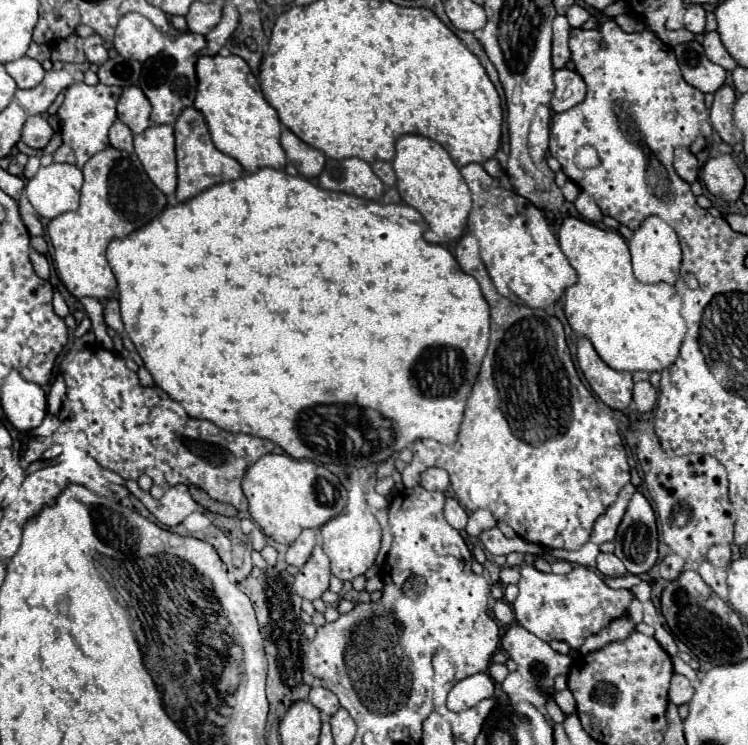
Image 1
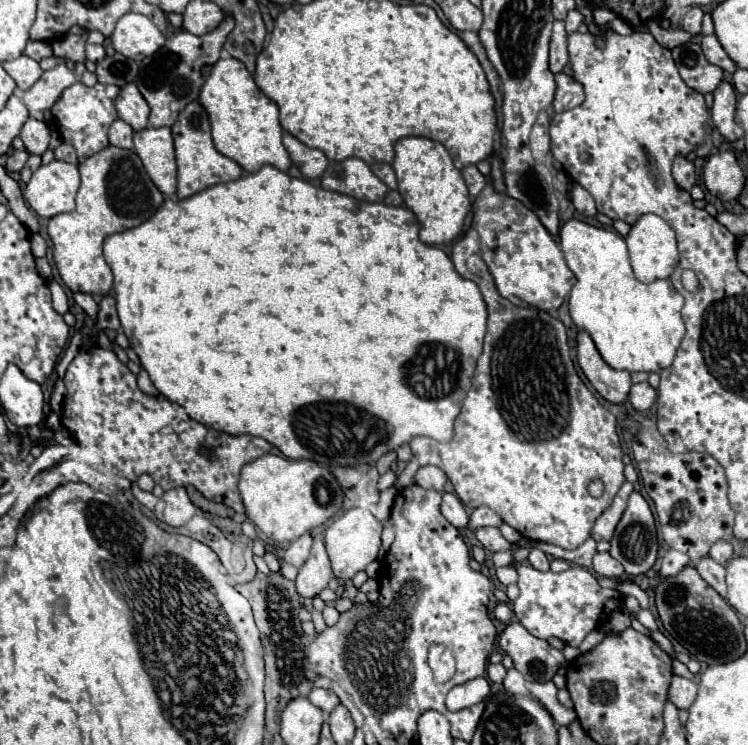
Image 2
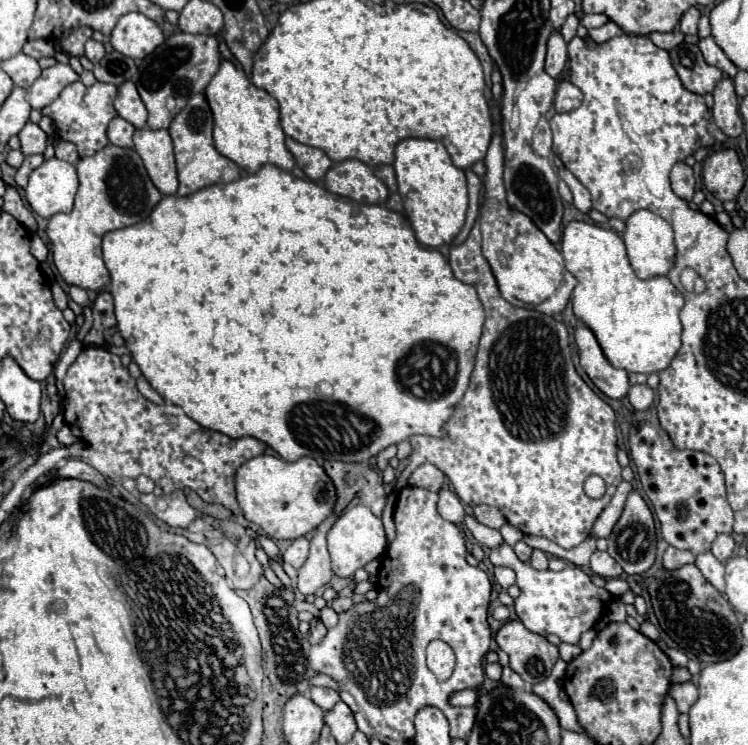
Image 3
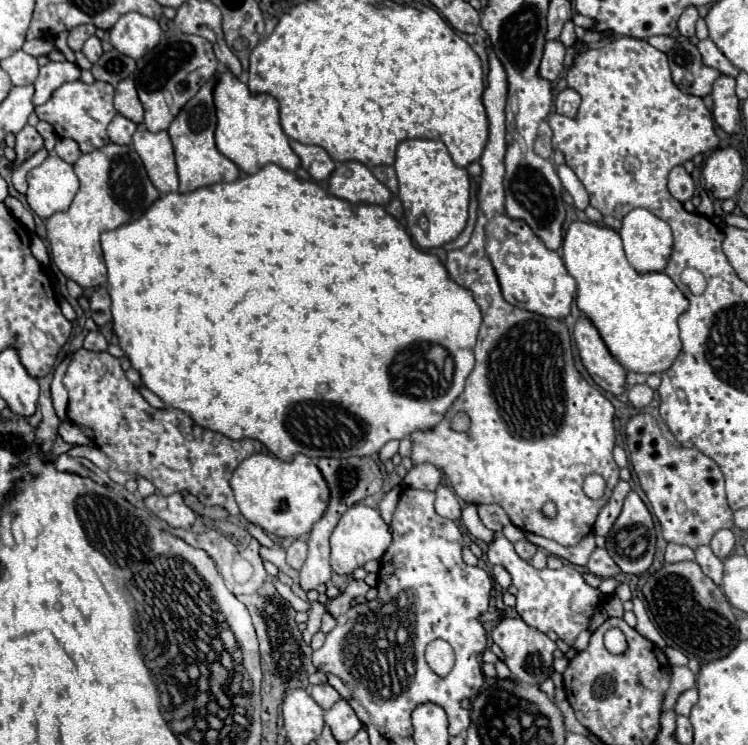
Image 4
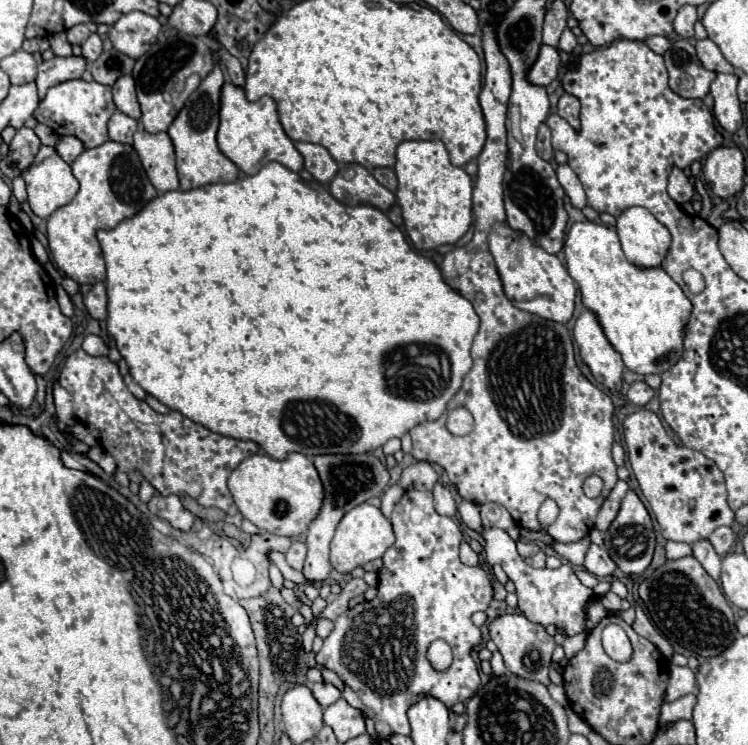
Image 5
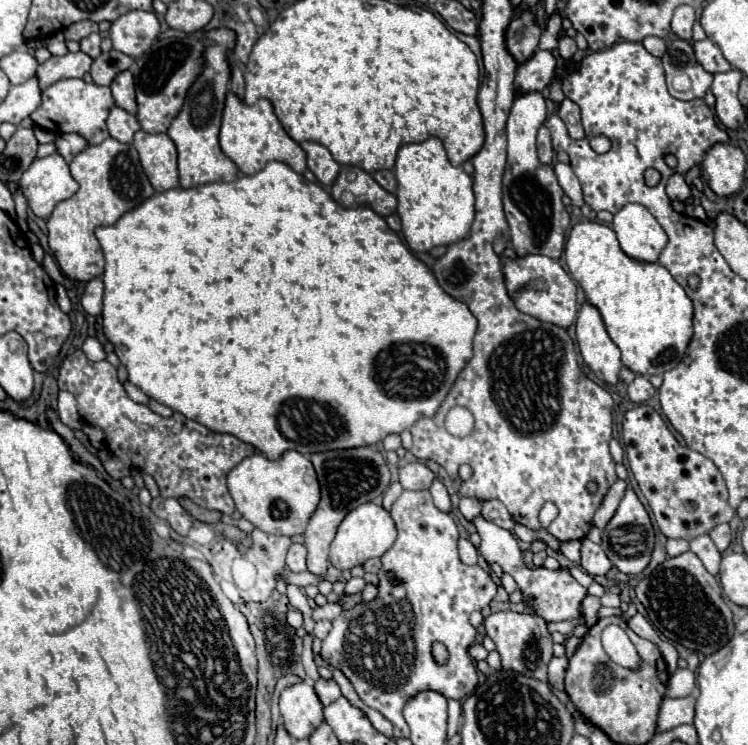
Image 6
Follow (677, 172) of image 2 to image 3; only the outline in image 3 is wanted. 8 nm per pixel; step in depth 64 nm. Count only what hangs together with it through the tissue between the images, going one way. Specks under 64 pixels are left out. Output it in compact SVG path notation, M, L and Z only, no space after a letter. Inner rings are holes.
M678 162L670 172L670 184L672 184L672 190L676 192L676 196L680 196L684 200L692 200L696 182L694 182L694 174L692 174L690 166L686 166L684 162Z

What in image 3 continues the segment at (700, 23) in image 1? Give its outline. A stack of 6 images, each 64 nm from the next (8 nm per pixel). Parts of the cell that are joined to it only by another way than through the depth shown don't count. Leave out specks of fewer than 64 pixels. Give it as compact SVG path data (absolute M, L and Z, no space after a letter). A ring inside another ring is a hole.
M690 8L682 18L680 18L680 32L682 34L696 34L696 26L698 26L698 18L700 18L700 12L698 8Z

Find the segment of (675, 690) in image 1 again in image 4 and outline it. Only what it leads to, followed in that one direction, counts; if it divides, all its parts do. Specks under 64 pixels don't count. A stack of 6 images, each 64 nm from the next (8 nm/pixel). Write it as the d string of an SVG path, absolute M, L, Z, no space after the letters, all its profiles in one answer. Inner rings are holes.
M686 690L686 692L678 698L678 702L676 702L676 706L674 706L674 712L676 712L676 714L682 714L682 716L690 716L690 710L692 710L692 706L696 704L696 700L698 700L698 692L696 692L696 690Z

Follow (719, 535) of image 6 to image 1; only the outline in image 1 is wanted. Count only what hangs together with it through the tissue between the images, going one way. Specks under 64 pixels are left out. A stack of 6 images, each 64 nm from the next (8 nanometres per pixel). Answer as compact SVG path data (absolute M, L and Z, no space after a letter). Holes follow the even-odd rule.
M714 544L710 550L708 550L708 556L706 556L712 564L716 564L716 566L726 566L728 562L730 562L730 558L732 558L732 550L730 550L730 546L726 546L726 544Z

